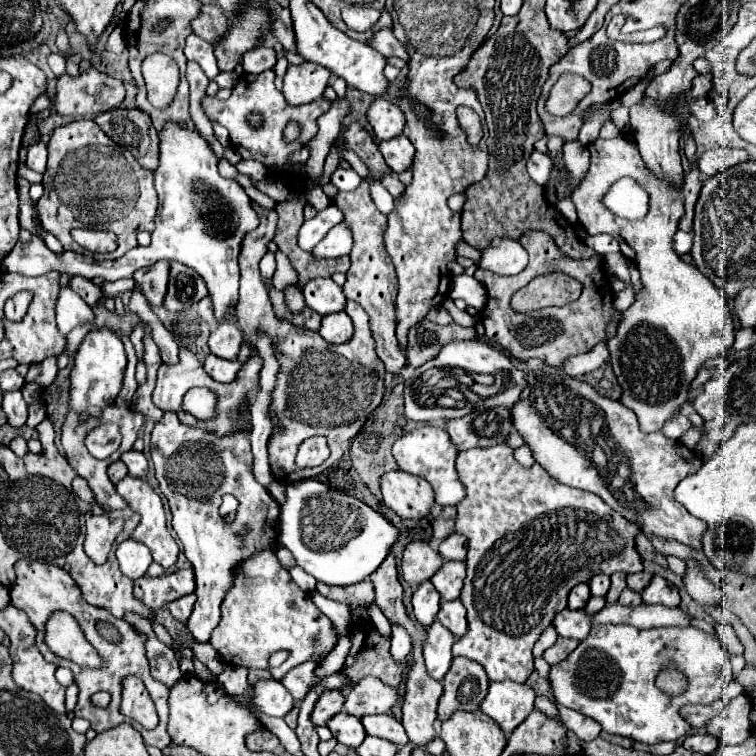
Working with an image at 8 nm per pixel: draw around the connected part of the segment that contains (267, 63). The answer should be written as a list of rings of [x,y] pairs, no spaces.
[[[255,46],[243,54],[243,70],[247,74],[259,74],[263,70],[273,68],[277,62],[277,52],[267,46]]]

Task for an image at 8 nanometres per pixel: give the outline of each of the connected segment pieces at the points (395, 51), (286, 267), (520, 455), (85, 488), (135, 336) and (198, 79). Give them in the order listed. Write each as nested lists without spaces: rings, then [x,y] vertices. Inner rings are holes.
[[[385,28],[385,30],[375,32],[371,46],[373,46],[377,52],[381,52],[385,58],[389,58],[389,56],[397,56],[397,58],[409,62],[407,48],[395,38],[395,34],[391,32],[391,28]]]
[[[280,250],[275,253],[276,269],[273,275],[273,285],[275,288],[285,288],[289,284],[295,284],[297,282],[297,274],[289,262],[289,258],[283,254]]]
[[[521,446],[515,450],[515,460],[523,466],[533,466],[535,460],[533,460],[533,452],[529,452],[529,446]]]
[[[77,476],[77,478],[73,480],[73,492],[75,492],[81,500],[87,503],[95,502],[92,490],[90,489],[87,481],[83,480],[81,476]]]
[[[138,323],[130,336],[130,339],[134,345],[136,356],[138,359],[142,358],[144,355],[144,344],[143,344],[143,337],[144,337],[145,326],[141,323]]]
[[[187,62],[187,82],[191,90],[191,106],[199,106],[199,100],[205,96],[205,88],[209,78],[201,72],[201,68],[193,62]]]

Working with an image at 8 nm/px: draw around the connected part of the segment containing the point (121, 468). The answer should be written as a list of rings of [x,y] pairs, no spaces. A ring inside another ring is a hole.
[[[121,460],[109,464],[109,480],[111,480],[113,484],[117,484],[117,482],[119,482],[121,478],[125,478],[125,476],[127,476],[127,468],[125,468],[125,464],[123,464]]]

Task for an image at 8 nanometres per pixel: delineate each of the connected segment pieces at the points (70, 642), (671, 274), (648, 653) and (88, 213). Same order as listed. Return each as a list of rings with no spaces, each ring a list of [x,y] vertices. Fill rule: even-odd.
[[[55,612],[53,618],[49,618],[45,624],[45,642],[55,654],[67,660],[87,668],[101,668],[101,654],[89,646],[85,634],[81,634],[79,628],[81,626],[77,620],[73,620],[67,612]]]
[[[623,136],[611,138],[611,140],[597,138],[593,144],[589,144],[589,152],[591,152],[591,168],[585,180],[579,184],[579,188],[571,196],[573,204],[577,204],[579,224],[585,228],[587,234],[605,232],[605,234],[611,234],[615,240],[619,240],[621,254],[625,252],[625,256],[635,262],[635,266],[641,272],[641,282],[645,286],[643,294],[635,298],[633,308],[629,308],[625,318],[621,320],[615,338],[607,342],[607,348],[611,352],[609,364],[623,390],[621,404],[637,414],[637,420],[643,432],[657,432],[661,430],[663,422],[679,408],[679,404],[687,402],[689,382],[697,376],[699,366],[707,358],[719,356],[731,348],[733,338],[735,338],[733,320],[727,308],[727,300],[721,300],[721,294],[711,284],[711,280],[707,280],[693,264],[683,262],[673,250],[673,236],[683,216],[681,192],[673,192],[673,188],[661,188],[661,184],[657,184],[657,180],[653,180],[653,176],[645,172],[645,162],[641,160],[641,154],[633,140],[627,140]],[[623,176],[637,180],[645,188],[645,192],[649,192],[649,212],[641,220],[621,220],[613,216],[613,212],[609,212],[609,208],[601,204],[601,196],[605,196],[611,184]]]
[[[603,624],[603,626],[595,626],[595,628],[591,630],[591,634],[589,634],[583,642],[579,642],[579,646],[577,646],[561,664],[551,666],[551,670],[549,670],[549,686],[551,686],[553,698],[555,698],[555,702],[561,704],[561,706],[571,708],[571,710],[577,710],[577,712],[581,712],[581,714],[585,714],[585,716],[597,720],[597,722],[601,724],[601,728],[603,728],[605,732],[609,732],[609,734],[625,736],[625,738],[631,738],[631,740],[637,740],[637,742],[643,742],[643,744],[657,744],[657,742],[667,742],[667,740],[673,740],[673,742],[683,740],[683,738],[691,732],[691,724],[687,724],[687,722],[679,716],[679,708],[681,708],[683,704],[689,704],[689,702],[691,702],[691,704],[713,704],[715,700],[721,698],[723,688],[731,682],[731,664],[729,664],[729,656],[727,656],[727,652],[723,650],[721,642],[719,642],[715,636],[699,636],[699,634],[701,634],[699,628],[651,628],[651,630],[639,630],[639,628],[625,626],[625,624]],[[673,660],[677,660],[677,670],[687,678],[687,688],[683,690],[683,694],[677,694],[677,696],[659,690],[657,684],[655,684],[655,678],[657,678],[663,670],[673,668],[673,664],[675,664]]]
[[[79,120],[65,126],[55,128],[49,144],[49,160],[47,170],[43,174],[45,194],[39,198],[39,218],[45,230],[49,230],[67,250],[83,252],[82,248],[71,238],[73,228],[97,228],[97,230],[111,230],[119,238],[119,248],[113,253],[91,253],[84,250],[85,255],[92,256],[95,260],[114,260],[123,256],[127,250],[137,246],[137,232],[139,230],[153,230],[155,228],[155,214],[157,214],[157,190],[153,186],[153,172],[141,168],[135,160],[127,160],[121,154],[119,146],[101,132],[93,120]]]

